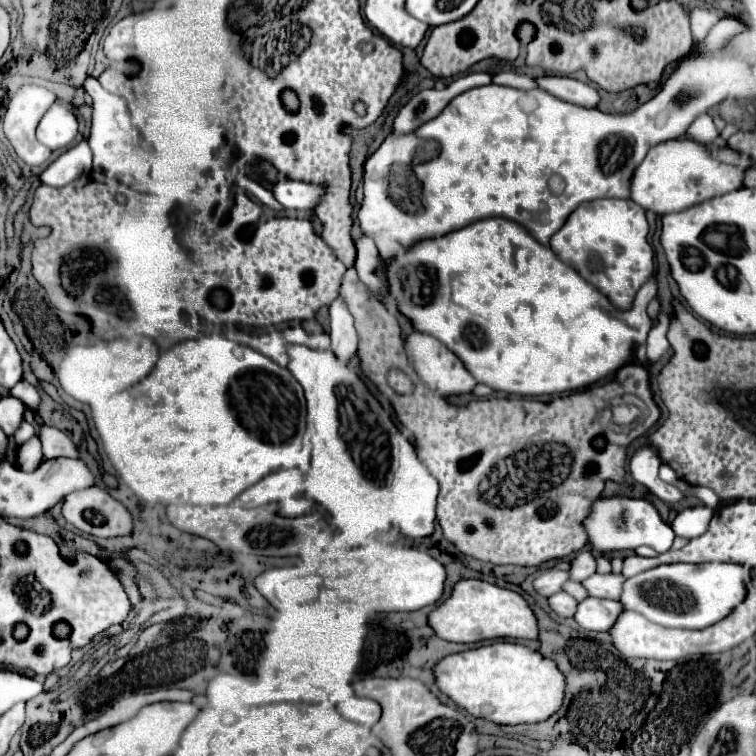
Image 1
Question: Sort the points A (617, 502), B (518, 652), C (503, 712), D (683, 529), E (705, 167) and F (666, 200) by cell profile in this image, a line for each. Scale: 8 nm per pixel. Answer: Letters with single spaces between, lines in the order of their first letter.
A
B C
D
E F

